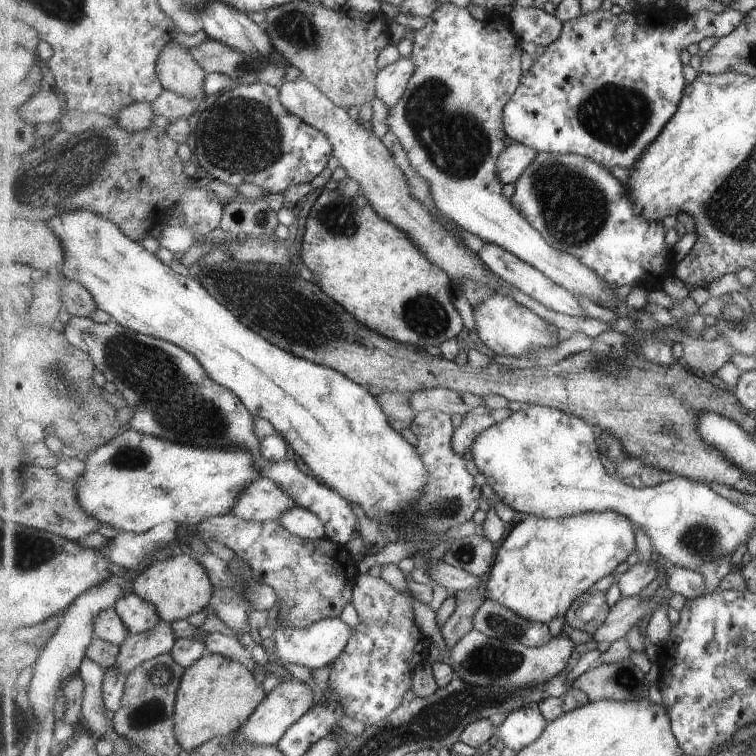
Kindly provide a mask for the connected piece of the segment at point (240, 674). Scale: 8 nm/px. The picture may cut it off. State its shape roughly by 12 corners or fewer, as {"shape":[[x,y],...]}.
{"shape":[[205,653],[173,718],[190,754],[235,732],[267,695],[245,664]]}

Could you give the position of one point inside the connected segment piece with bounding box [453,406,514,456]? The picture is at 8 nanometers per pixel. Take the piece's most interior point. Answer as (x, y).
(481, 418)

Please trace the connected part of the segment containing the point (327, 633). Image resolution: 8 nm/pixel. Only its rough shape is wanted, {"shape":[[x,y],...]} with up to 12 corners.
{"shape":[[340,617],[273,635],[279,664],[310,670],[344,653],[353,628]]}

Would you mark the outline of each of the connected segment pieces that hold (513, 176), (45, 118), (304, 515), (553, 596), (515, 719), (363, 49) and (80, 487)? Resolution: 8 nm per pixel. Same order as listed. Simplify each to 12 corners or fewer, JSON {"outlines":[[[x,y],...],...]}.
{"outlines":[[[512,141],[497,158],[503,184],[517,182],[540,152]],[[39,90],[19,108],[23,120],[34,125],[54,123],[63,112],[55,91]],[[301,505],[278,521],[307,540],[325,539],[323,520]],[[613,510],[522,516],[483,595],[548,625],[635,548]],[[538,708],[514,710],[498,738],[518,753],[541,738],[549,723]],[[291,2],[273,46],[337,106],[377,96],[382,11]],[[130,427],[92,452],[81,508],[121,533],[231,514],[245,448]]]}

